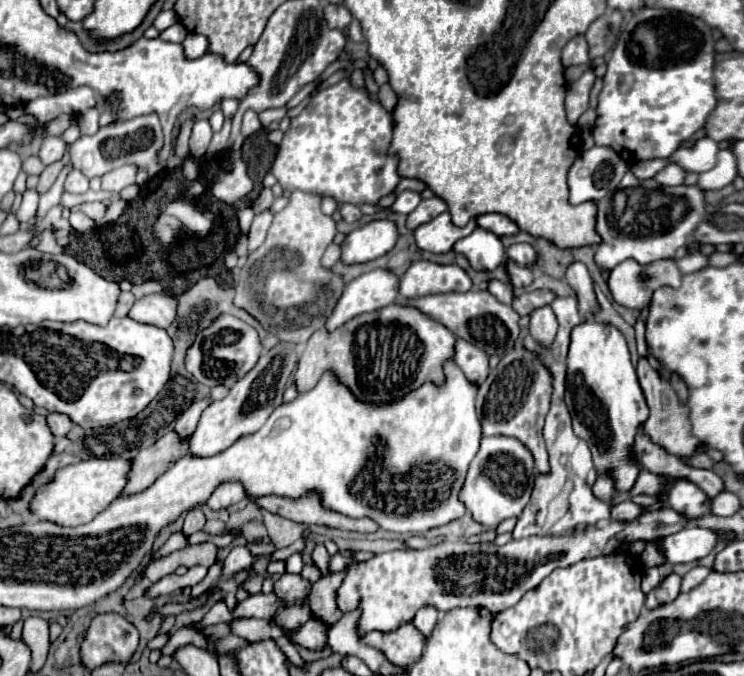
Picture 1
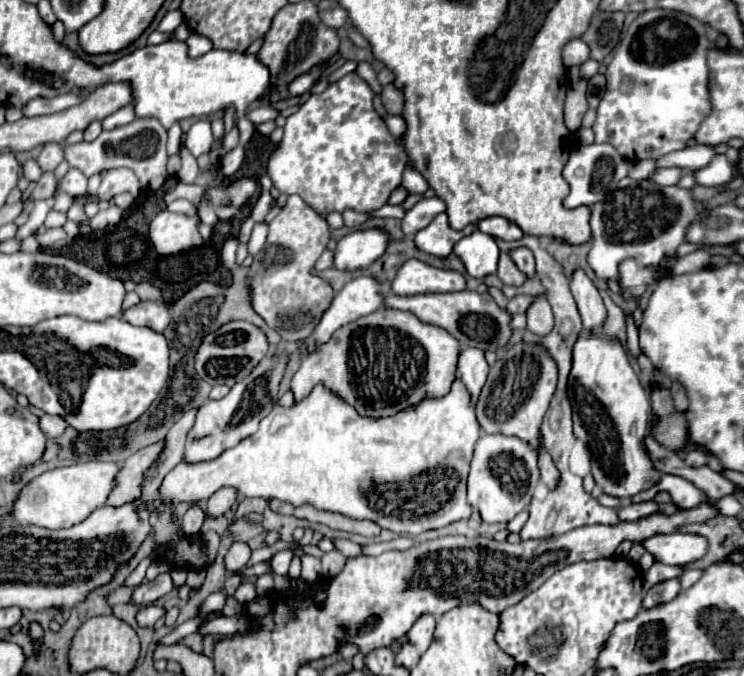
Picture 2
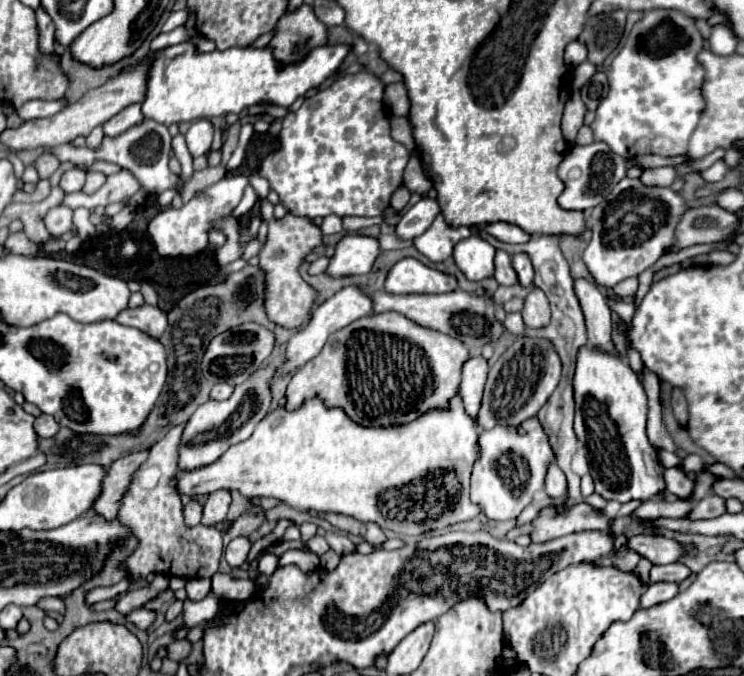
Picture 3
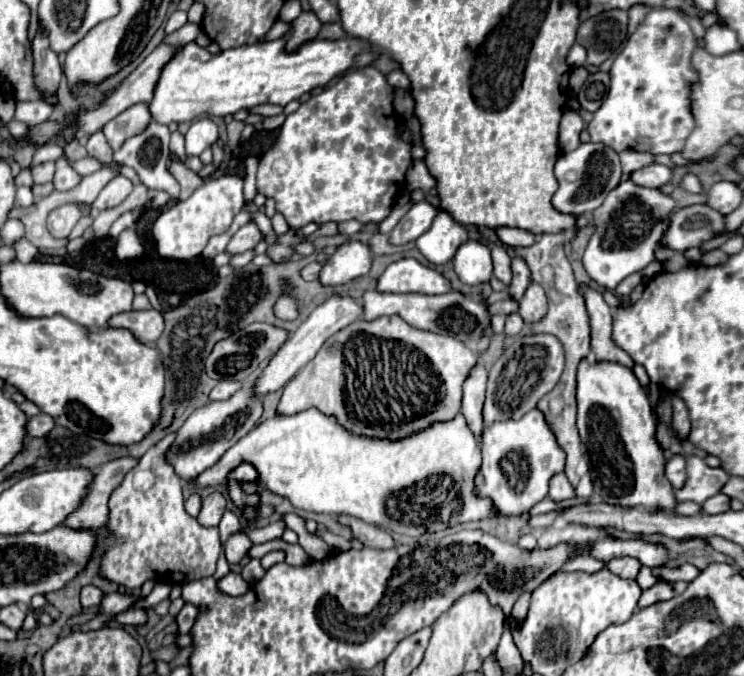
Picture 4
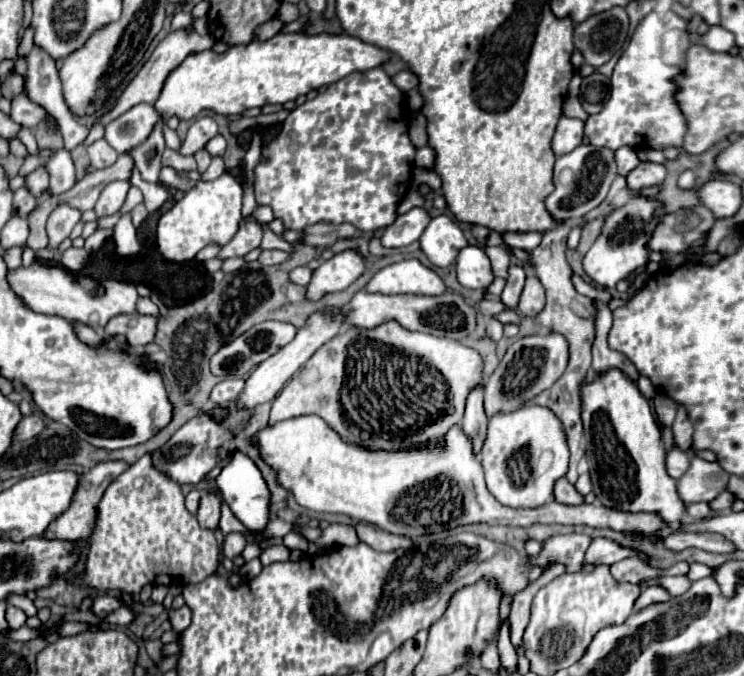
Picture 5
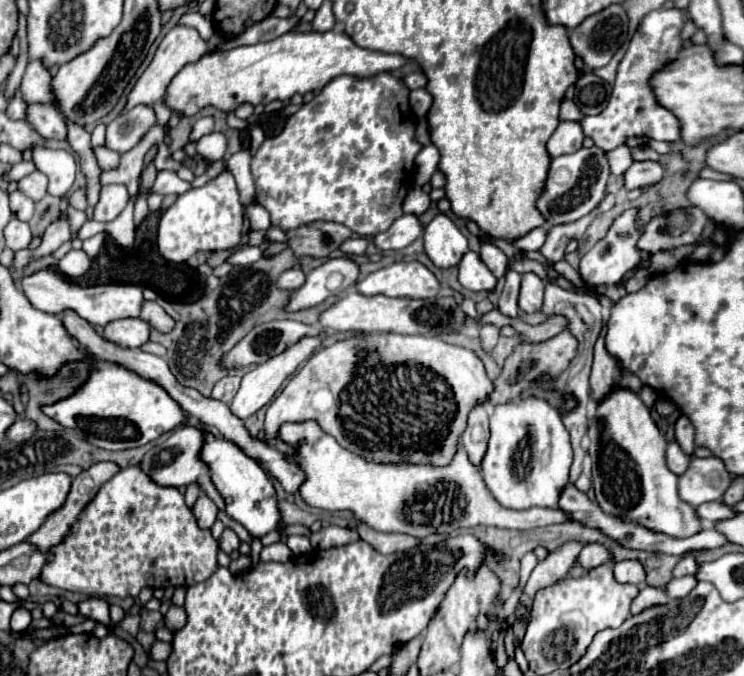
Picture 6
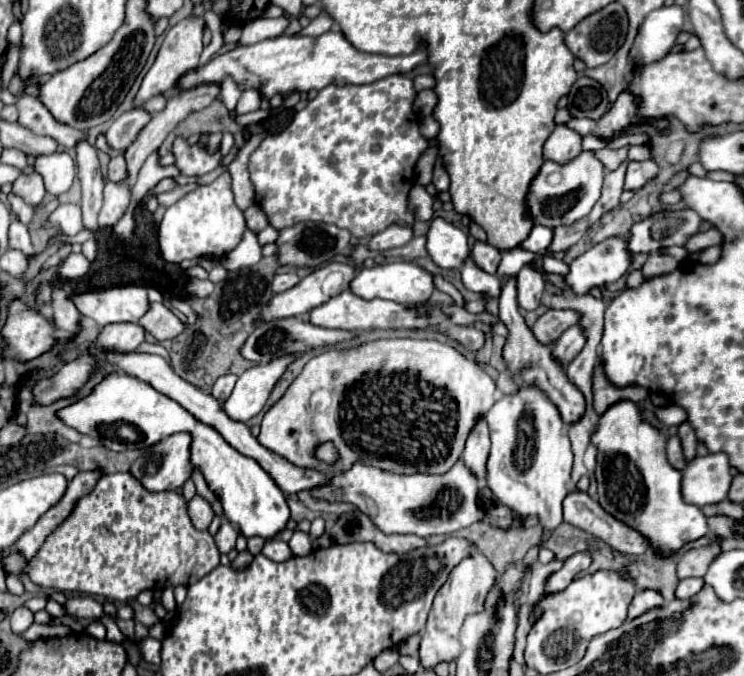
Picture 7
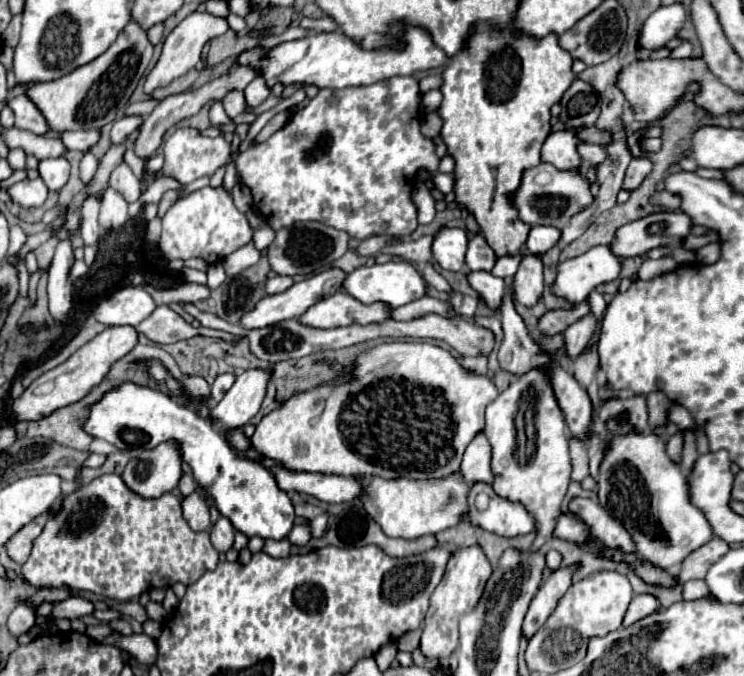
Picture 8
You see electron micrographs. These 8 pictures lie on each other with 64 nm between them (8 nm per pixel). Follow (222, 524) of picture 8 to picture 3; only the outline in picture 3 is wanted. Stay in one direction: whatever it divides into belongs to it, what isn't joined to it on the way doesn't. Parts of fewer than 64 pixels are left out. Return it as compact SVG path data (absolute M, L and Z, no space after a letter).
M240 536L228 544L224 558L230 564L230 568L240 568L248 560L248 552L250 552L250 540Z

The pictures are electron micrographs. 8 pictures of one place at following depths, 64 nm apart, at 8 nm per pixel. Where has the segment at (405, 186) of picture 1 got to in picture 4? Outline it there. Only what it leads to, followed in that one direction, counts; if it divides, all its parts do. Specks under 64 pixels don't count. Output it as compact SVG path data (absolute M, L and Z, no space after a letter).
M414 160L406 172L406 184L410 190L430 192L436 186L436 180L430 176L430 172L422 160Z

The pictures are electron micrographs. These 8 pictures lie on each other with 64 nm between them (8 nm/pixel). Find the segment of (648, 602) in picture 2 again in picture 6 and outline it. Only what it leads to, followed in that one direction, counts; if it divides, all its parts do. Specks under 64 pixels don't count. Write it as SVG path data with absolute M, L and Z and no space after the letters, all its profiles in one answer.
M644 586L640 590L640 594L634 598L632 602L632 614L638 614L650 606L658 606L658 604L666 604L670 598L662 588L654 588L654 586Z

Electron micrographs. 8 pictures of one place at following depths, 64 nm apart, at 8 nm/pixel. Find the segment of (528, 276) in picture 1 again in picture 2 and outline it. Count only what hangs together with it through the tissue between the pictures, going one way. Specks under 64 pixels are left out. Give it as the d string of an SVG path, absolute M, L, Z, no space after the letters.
M500 254L500 262L498 262L498 276L504 284L508 286L522 286L528 278L524 276L524 272L520 272L516 268L516 264L512 262L512 258L508 254Z

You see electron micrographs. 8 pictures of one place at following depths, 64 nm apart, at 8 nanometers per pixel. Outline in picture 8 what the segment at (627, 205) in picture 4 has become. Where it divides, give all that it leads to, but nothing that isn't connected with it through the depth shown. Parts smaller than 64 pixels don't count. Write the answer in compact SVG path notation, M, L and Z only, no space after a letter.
M596 246L586 254L560 262L556 272L556 288L558 296L568 298L572 304L580 304L588 298L588 294L604 284L612 282L620 276L622 258L612 252L612 246Z

